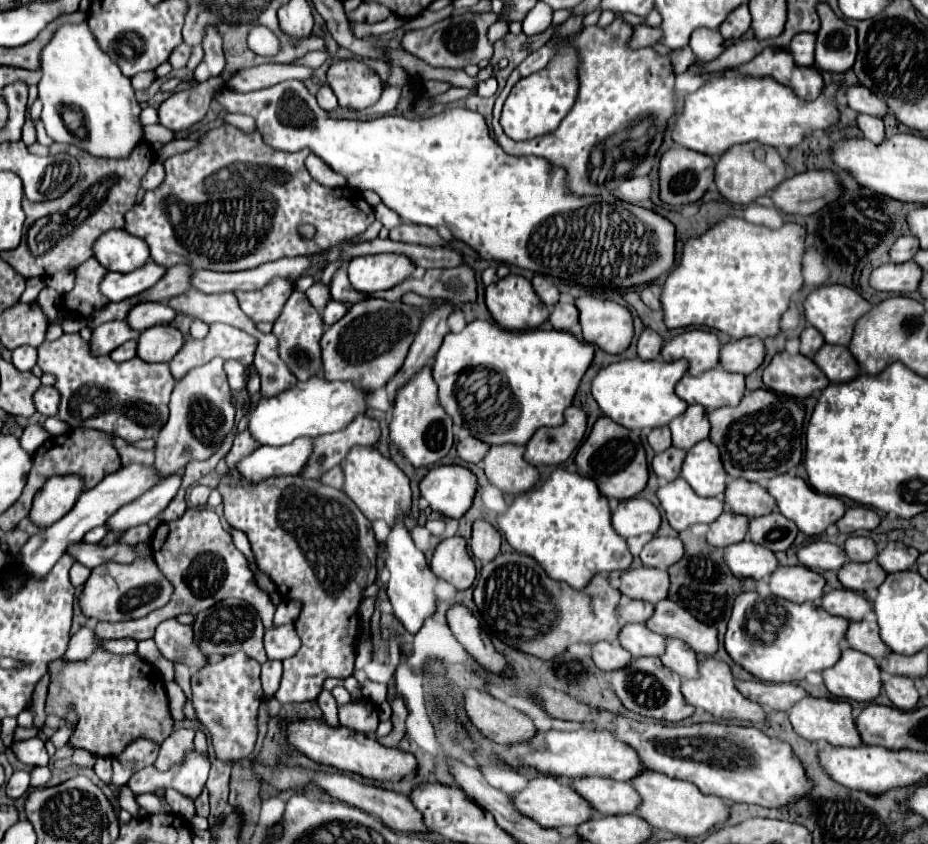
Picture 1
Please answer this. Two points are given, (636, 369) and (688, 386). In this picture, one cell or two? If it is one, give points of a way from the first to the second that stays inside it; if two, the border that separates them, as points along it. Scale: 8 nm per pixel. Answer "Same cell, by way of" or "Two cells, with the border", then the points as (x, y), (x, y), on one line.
Two cells, with the border (688, 372), (681, 377), (681, 380), (675, 387), (675, 393), (683, 401), (686, 401), (688, 405)

